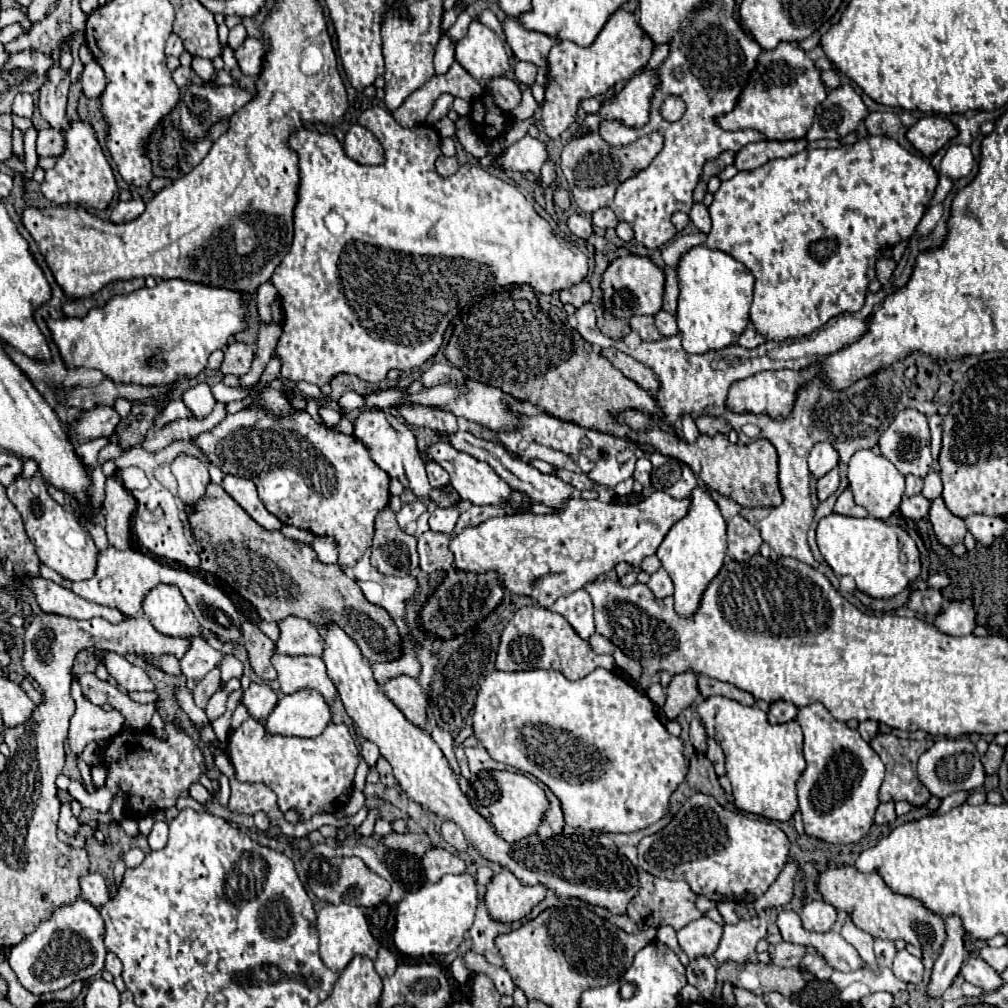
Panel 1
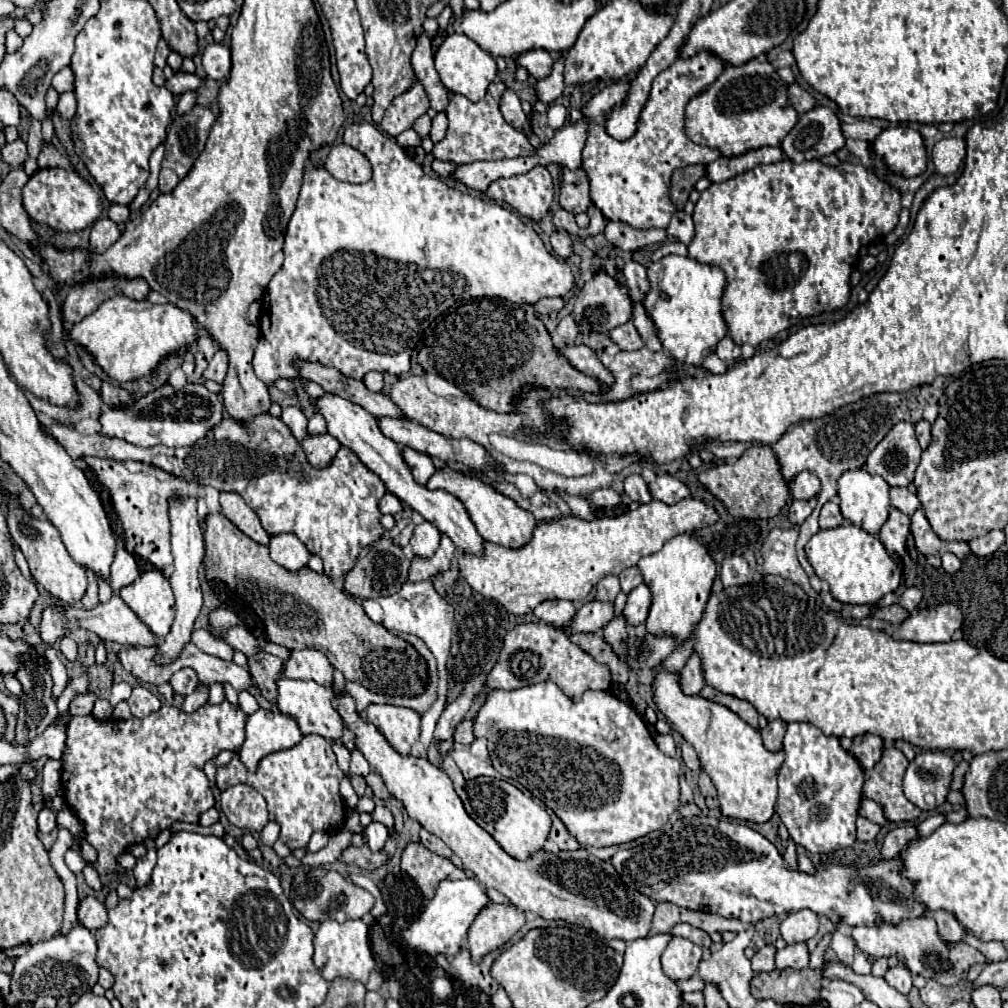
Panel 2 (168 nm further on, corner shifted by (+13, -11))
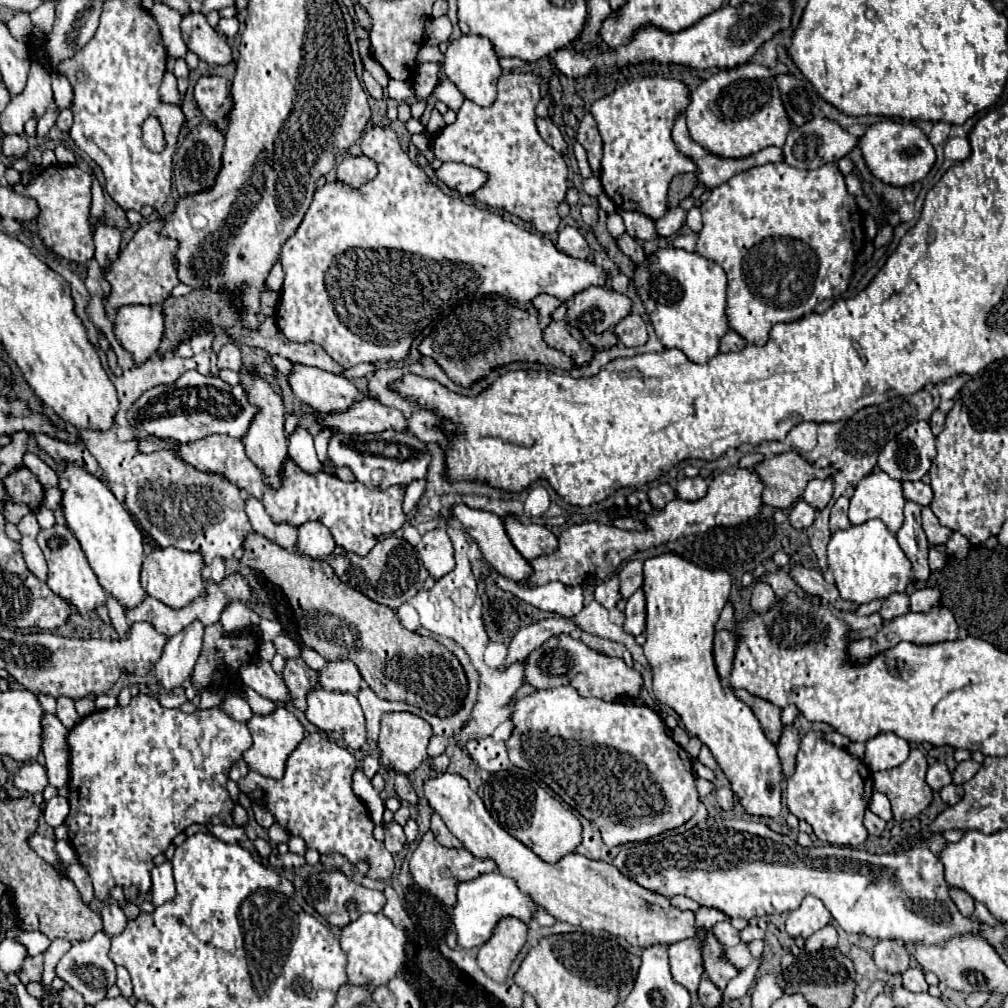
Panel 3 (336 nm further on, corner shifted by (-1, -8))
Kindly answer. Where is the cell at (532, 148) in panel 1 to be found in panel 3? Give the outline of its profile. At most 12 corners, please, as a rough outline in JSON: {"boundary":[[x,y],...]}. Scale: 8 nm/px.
{"boundary":[[443,162],[435,172],[459,194],[481,188],[487,174],[459,162]]}

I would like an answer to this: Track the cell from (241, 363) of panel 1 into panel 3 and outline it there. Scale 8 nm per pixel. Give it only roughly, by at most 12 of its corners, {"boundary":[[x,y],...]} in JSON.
{"boundary":[[237,344],[219,350],[217,366],[241,370],[241,352]]}

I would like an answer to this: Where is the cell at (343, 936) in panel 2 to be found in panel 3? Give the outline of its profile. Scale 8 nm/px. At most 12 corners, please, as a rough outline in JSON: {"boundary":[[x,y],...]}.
{"boundary":[[385,914],[343,928],[351,984],[383,986],[407,960]]}

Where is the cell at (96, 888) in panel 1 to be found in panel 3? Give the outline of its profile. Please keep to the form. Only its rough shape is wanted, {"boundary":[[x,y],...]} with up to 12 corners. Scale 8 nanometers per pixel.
{"boundary":[[117,902],[101,910],[103,930],[117,936],[127,926],[127,916]]}

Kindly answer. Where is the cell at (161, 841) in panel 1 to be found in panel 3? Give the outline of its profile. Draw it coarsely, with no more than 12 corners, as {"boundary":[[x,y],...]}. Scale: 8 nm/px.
{"boundary":[[171,862],[151,872],[153,906],[177,894]]}

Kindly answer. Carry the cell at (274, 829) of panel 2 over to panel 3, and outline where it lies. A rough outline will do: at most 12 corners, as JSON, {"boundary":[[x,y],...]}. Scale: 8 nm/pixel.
{"boundary":[[279,824],[269,828],[275,844],[289,842],[289,832]]}

